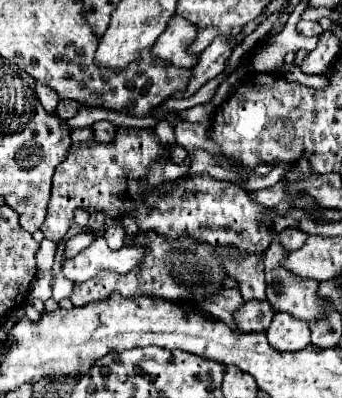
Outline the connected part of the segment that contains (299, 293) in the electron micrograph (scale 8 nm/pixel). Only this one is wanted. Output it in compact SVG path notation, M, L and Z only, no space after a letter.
M273 235L273 241L269 245L269 249L265 251L265 277L267 277L267 301L271 303L271 307L279 313L287 313L295 319L301 319L305 323L313 321L313 319L319 319L319 315L325 315L323 311L323 299L317 295L317 289L319 289L319 283L316 280L312 280L312 283L307 283L300 277L295 277L293 273L285 271L279 263L283 259L287 251L279 245L279 235Z

